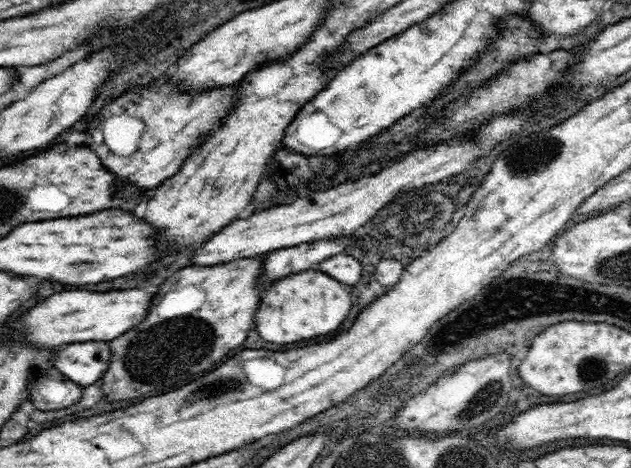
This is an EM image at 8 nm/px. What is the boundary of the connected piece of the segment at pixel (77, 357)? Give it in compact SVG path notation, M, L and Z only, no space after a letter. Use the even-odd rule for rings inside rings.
M76 342L65 345L66 349L63 346L54 351L53 368L83 388L102 379L110 363L109 342Z

